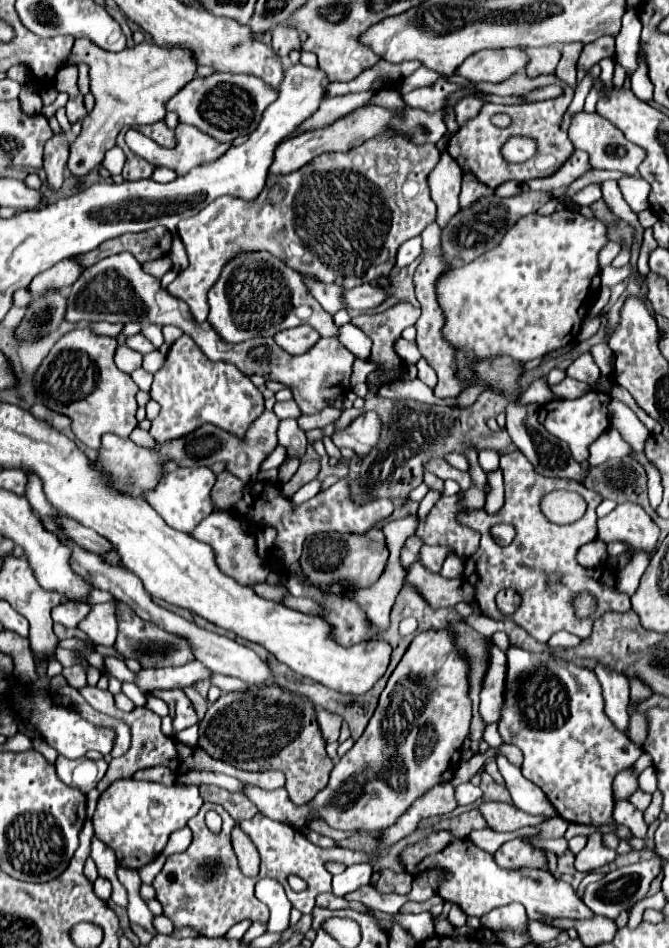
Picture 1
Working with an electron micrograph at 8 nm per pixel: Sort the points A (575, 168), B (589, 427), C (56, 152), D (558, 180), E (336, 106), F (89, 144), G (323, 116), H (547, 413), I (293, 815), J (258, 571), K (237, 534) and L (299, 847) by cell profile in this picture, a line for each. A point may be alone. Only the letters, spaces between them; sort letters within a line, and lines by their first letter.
A D
B H
C
E G
F
I
J K
L

